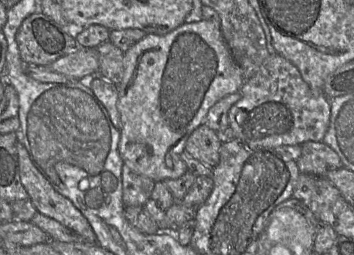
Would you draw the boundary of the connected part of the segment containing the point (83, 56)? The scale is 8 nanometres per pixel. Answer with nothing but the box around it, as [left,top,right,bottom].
[49,47,99,80]

